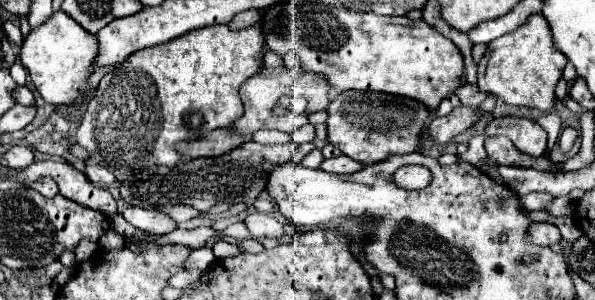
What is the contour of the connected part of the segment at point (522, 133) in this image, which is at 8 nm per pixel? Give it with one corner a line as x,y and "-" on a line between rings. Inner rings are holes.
507,116
495,118
485,128
487,136
507,136
521,152
531,156
543,156
547,148
547,132
533,120

